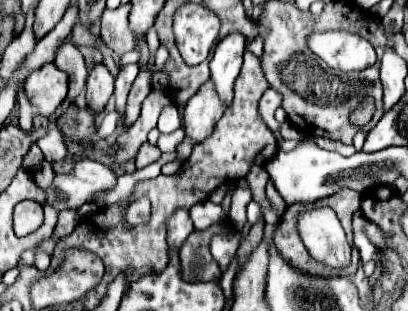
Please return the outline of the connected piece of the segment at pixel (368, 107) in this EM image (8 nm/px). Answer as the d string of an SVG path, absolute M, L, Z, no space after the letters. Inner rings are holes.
M366 97L366 101L358 106L350 115L350 121L357 127L367 124L373 116L375 110L374 100L372 97Z

